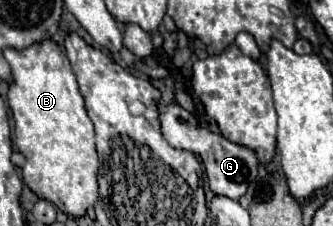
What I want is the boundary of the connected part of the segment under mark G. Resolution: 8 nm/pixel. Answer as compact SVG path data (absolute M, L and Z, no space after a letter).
M170 104L160 114L160 122L162 122L162 134L170 146L190 150L202 158L204 168L206 168L206 176L208 176L208 186L214 194L228 196L232 200L240 200L244 196L250 176L258 174L258 158L256 158L254 150L250 150L248 146L234 144L234 142L226 140L224 136L210 132L208 128L202 128L196 122L196 116L178 104Z

